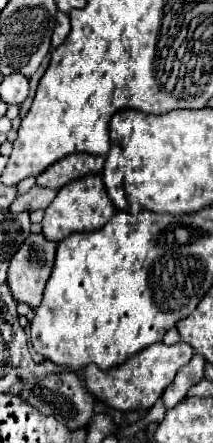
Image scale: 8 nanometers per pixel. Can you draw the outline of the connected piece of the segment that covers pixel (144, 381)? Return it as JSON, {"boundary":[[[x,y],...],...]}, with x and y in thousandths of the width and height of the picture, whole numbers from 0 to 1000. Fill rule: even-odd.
{"boundary":[[[840,770],[831,779],[775,779],[775,774],[718,774],[690,788],[653,792],[615,810],[596,810],[568,824],[540,824],[521,833],[465,833],[455,824],[418,824],[399,833],[399,865],[408,878],[474,905],[493,905],[512,919],[559,923],[559,928],[643,928],[662,923],[709,923],[728,905],[756,896],[756,887],[784,878],[784,869],[822,856],[831,837],[887,819],[906,806],[906,788],[869,774]]]}

